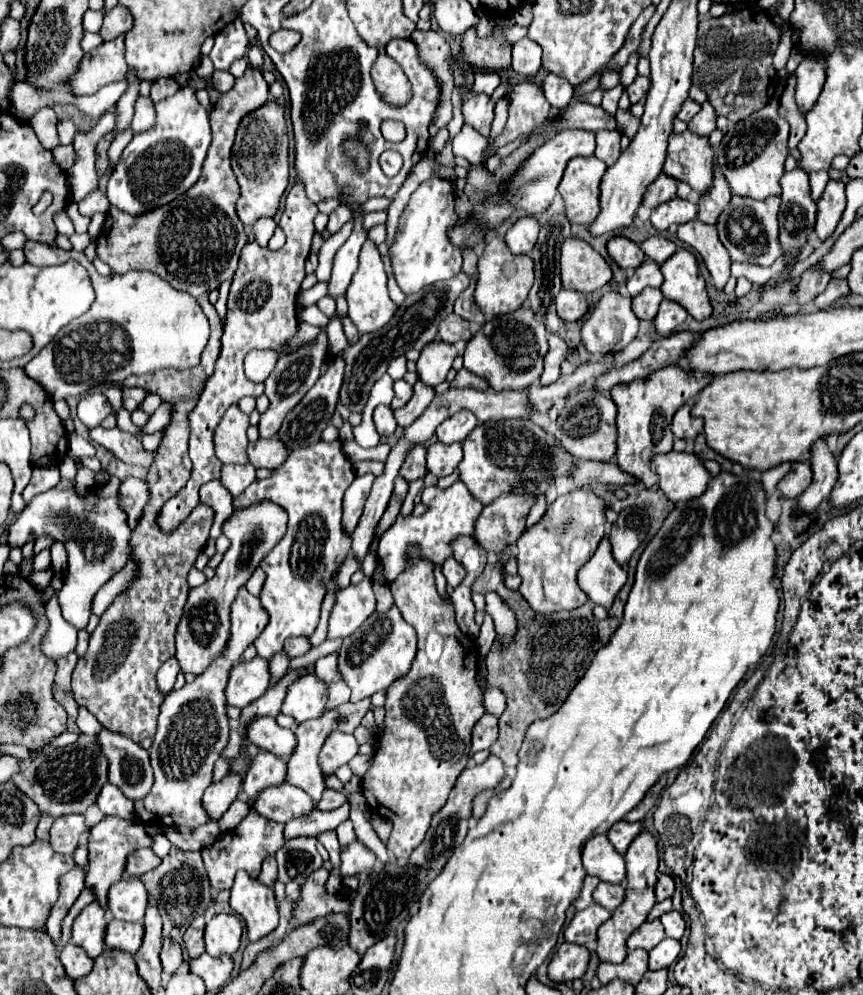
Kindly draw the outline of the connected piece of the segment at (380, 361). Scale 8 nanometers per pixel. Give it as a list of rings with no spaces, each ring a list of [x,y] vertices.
[[[460,271],[454,279],[438,281],[436,285],[430,285],[428,289],[422,289],[414,295],[408,295],[388,325],[384,325],[380,331],[362,335],[354,347],[348,347],[342,353],[344,363],[346,363],[346,371],[344,371],[344,383],[340,389],[340,401],[348,409],[362,409],[366,405],[366,399],[368,399],[372,385],[386,373],[388,363],[394,357],[404,355],[408,349],[420,351],[424,345],[428,345],[438,335],[440,321],[444,319],[444,315],[452,313],[456,297],[470,285],[470,279],[472,279],[470,275]]]

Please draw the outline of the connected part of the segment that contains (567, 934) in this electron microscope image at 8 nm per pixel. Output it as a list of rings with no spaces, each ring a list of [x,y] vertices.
[[[592,903],[588,909],[578,911],[574,915],[574,919],[570,921],[570,925],[564,931],[564,939],[570,941],[570,943],[576,943],[576,945],[586,945],[586,947],[594,945],[598,927],[604,921],[608,921],[610,915],[612,913],[608,909],[604,909],[598,903]]]

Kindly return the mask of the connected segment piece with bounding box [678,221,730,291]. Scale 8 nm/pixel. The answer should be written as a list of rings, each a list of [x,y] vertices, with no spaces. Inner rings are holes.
[[[688,221],[678,227],[678,239],[698,251],[712,275],[714,287],[718,291],[724,289],[726,281],[730,279],[730,255],[718,239],[716,227],[706,225],[702,221]]]

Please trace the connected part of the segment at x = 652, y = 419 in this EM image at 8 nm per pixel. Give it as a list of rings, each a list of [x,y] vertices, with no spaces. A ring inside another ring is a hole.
[[[680,365],[664,367],[650,375],[648,379],[636,379],[632,383],[620,383],[612,387],[610,395],[612,401],[618,407],[616,427],[618,427],[618,467],[630,475],[634,475],[638,481],[642,481],[646,487],[652,487],[658,477],[650,469],[652,455],[668,453],[674,445],[674,433],[670,429],[672,417],[680,405],[684,405],[692,395],[700,393],[714,377],[702,375],[692,369],[684,369]],[[644,449],[650,449],[652,453],[644,453]]]

